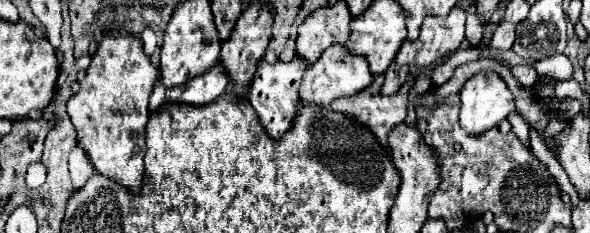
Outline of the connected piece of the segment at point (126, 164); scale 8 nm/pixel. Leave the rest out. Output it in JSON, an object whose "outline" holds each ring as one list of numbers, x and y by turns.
{"outline":[[122,30,104,32,92,54,92,64,80,82,80,92,68,100,68,114,78,132,78,144,84,146,92,166,130,188,140,190,146,154,148,100,158,78,158,70,142,48,142,40]]}

